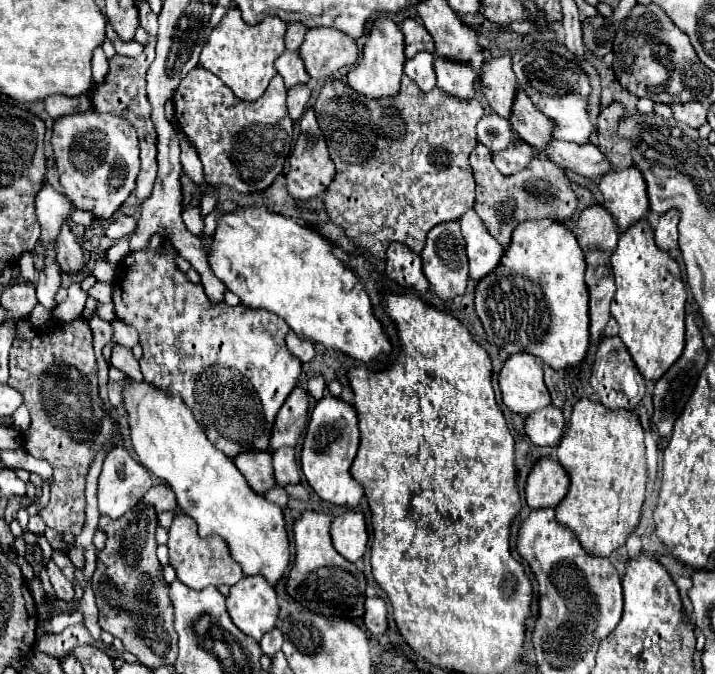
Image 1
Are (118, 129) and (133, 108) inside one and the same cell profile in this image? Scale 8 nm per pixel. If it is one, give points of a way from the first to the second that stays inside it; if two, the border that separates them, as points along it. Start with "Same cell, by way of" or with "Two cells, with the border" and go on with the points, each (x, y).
Two cells, with the border (95, 110), (123, 117), (136, 130), (141, 167), (136, 179), (135, 192)

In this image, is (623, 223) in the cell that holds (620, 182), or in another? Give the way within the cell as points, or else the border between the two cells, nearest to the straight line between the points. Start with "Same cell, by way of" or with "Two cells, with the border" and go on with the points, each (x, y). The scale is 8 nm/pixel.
Same cell, by way of (620, 195), (629, 214)

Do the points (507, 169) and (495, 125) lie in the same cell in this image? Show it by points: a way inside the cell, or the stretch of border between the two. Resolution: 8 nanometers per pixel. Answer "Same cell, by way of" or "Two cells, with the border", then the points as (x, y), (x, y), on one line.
Two cells, with the border (491, 154), (506, 149), (506, 147), (508, 147), (508, 145), (511, 142), (514, 142), (517, 138), (519, 138)

